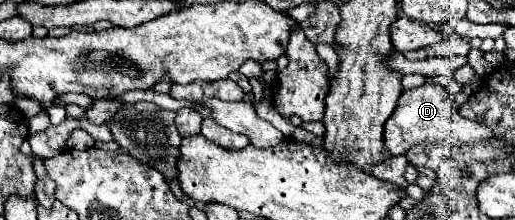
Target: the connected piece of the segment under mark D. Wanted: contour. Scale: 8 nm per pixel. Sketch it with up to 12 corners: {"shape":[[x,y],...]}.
{"shape":[[441,85],[403,91],[385,147],[467,145],[491,129],[459,115]]}

